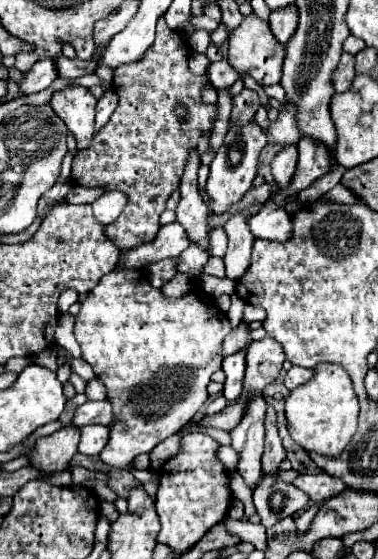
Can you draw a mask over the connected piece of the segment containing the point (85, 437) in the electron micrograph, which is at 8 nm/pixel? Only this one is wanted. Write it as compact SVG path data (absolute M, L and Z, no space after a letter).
M98 424L82 426L82 428L78 428L78 434L80 434L78 452L86 454L86 456L100 454L108 442L108 428L106 426L98 426Z

